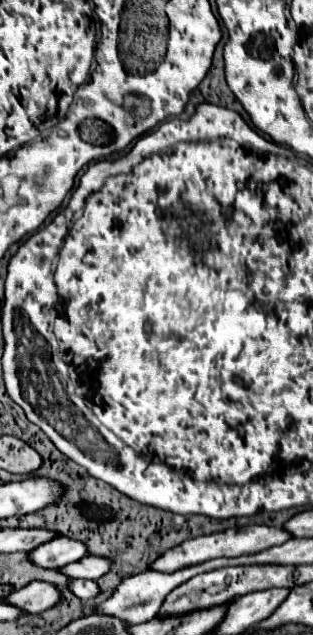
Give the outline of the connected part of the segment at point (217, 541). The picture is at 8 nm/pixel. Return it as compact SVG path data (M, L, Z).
M243 526L243 528L231 528L231 530L223 530L217 534L209 534L209 536L201 536L201 538L189 538L187 542L183 542L181 546L175 546L173 550L167 550L165 554L161 554L161 558L157 558L157 562L153 562L151 570L157 572L177 572L181 568L187 566L195 566L213 558L235 558L235 556L243 556L243 554L255 554L261 550L267 550L275 544L287 542L291 536L281 530L281 528L269 528L269 526Z

